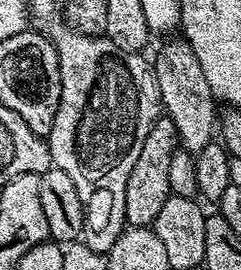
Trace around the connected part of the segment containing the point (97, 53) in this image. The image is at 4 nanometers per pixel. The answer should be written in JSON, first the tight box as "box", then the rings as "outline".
{"box":[46,21,162,253],"outline":[[[59,21],[46,31],[60,58],[62,73],[62,97],[58,101],[58,113],[54,113],[54,125],[46,137],[52,162],[62,173],[70,176],[70,181],[78,185],[78,197],[84,206],[84,233],[82,243],[92,251],[106,253],[118,241],[126,226],[126,183],[130,181],[130,169],[142,153],[146,133],[150,133],[153,123],[162,115],[160,90],[156,73],[140,53],[123,51],[107,37],[83,35]]]}

